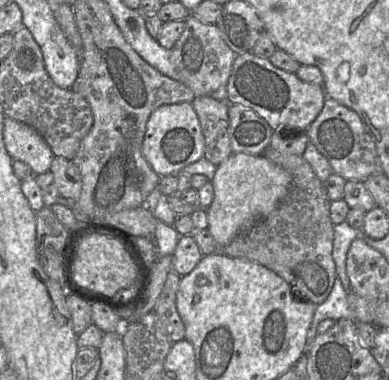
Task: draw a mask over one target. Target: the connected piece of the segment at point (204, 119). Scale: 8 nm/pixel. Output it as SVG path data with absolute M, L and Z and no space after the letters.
M210 95L195 97L192 101L205 138L204 157L216 166L233 153L229 135L229 105L227 101Z

